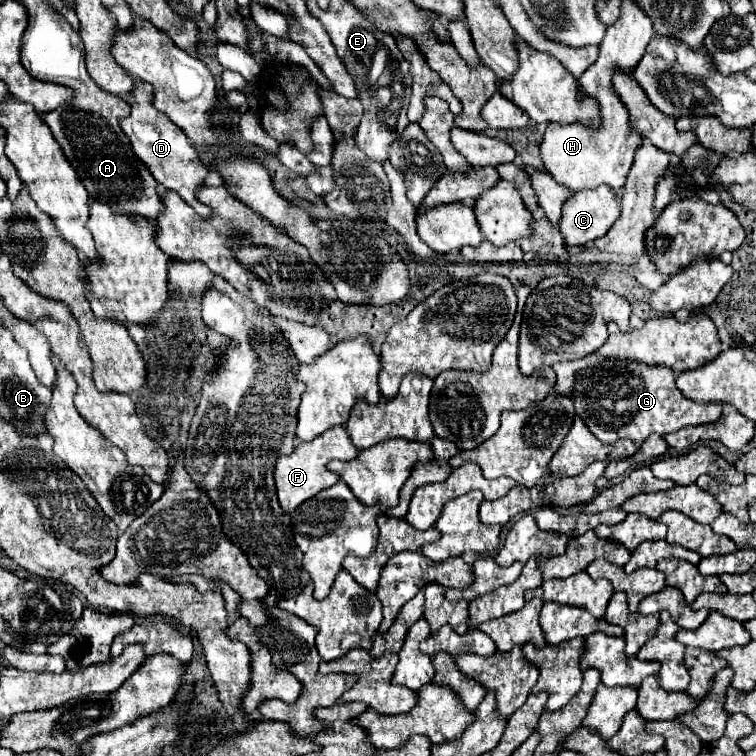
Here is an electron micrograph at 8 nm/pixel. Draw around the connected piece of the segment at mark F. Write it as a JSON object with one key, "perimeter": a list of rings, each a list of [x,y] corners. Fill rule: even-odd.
{"perimeter":[[[335,427],[335,429],[329,429],[327,433],[315,437],[315,441],[311,443],[301,443],[291,455],[285,455],[285,457],[279,457],[277,465],[275,465],[275,471],[273,471],[273,479],[275,479],[275,489],[277,489],[277,499],[279,499],[279,505],[285,513],[293,513],[303,501],[311,499],[315,493],[331,487],[333,483],[339,481],[339,477],[335,473],[331,473],[327,469],[327,463],[331,459],[341,459],[341,461],[351,461],[357,457],[357,449],[355,445],[351,445],[351,439],[347,437],[347,431],[345,427]]]}

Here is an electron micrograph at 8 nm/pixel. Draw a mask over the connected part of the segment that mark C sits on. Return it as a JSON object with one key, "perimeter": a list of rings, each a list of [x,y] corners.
{"perimeter":[[[607,185],[595,191],[579,191],[563,207],[561,233],[567,245],[587,245],[603,237],[619,217],[619,197]]]}

